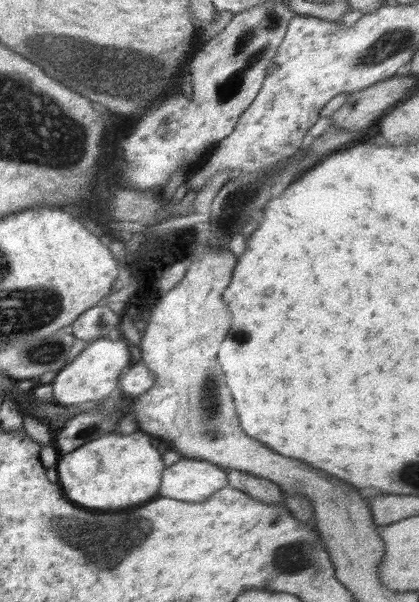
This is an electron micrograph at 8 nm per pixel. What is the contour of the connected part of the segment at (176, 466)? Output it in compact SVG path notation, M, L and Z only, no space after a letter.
M183 457L163 470L159 496L202 502L226 486L229 482L224 468L207 460Z

